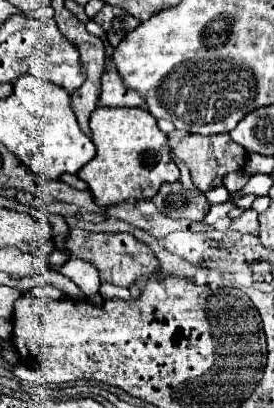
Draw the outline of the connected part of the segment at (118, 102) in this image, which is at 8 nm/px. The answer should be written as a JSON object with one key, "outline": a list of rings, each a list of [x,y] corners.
{"outline":[[[107,70],[101,76],[101,94],[99,106],[141,106],[143,98],[123,86],[121,76],[115,70]]]}

